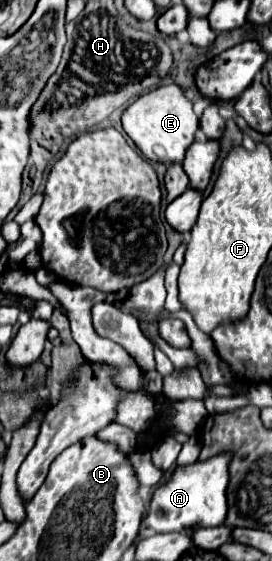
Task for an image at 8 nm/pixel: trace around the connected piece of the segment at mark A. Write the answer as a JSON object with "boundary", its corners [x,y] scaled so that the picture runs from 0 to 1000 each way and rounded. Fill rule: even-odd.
{"boundary":[[[820,807],[761,822],[724,822],[688,832],[643,832],[629,847],[577,868],[555,889],[540,939],[570,950],[629,950],[665,943],[820,936],[835,918],[827,875],[842,865],[842,840],[835,840],[842,822],[849,822],[849,811]]]}

